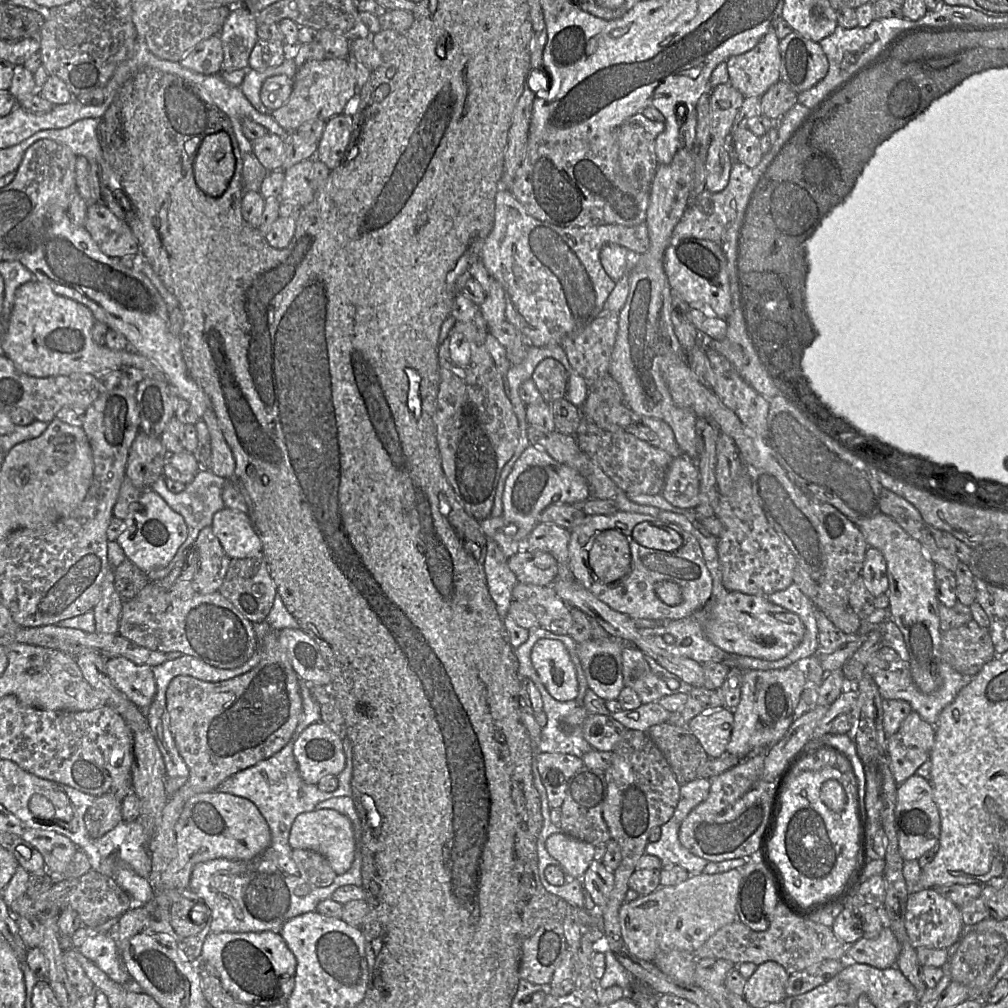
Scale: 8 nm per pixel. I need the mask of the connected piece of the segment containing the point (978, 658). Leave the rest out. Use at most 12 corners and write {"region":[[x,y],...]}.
{"region":[[974,619],[942,633],[942,662],[974,677],[996,657]]}

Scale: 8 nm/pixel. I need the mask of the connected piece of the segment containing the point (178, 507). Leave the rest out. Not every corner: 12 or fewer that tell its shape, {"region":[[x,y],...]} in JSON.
{"region":[[199,470],[180,493],[162,475],[150,488],[187,525],[183,551],[194,546],[202,529],[225,508],[227,482]]}

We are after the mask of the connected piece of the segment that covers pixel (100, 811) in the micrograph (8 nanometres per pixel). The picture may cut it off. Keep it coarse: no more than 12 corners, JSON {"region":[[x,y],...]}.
{"region":[[107,792],[84,815],[99,838],[122,821],[122,802]]}

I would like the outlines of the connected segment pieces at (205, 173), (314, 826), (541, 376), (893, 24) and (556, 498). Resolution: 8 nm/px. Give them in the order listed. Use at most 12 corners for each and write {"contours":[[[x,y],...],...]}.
{"contours":[[[208,135],[194,160],[199,189],[220,197],[235,170],[230,137]],[[332,809],[299,814],[289,843],[322,854],[338,875],[350,869],[350,820]],[[543,359],[532,376],[546,402],[566,397],[569,372]],[[915,20],[837,25],[818,42],[826,76],[798,94],[811,110],[879,59]],[[531,444],[505,481],[502,516],[526,540],[546,507],[588,482]]]}

